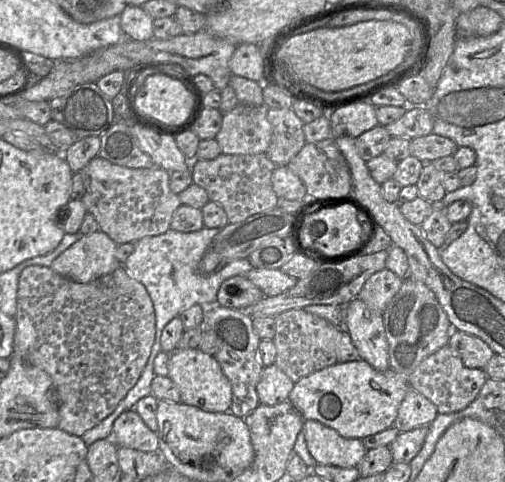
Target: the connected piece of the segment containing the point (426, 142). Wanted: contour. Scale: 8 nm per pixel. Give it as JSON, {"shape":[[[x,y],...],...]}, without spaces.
{"shape":[[[431,133],[410,140],[410,155],[423,163],[429,163],[438,158],[452,156],[458,146],[449,138]]]}

